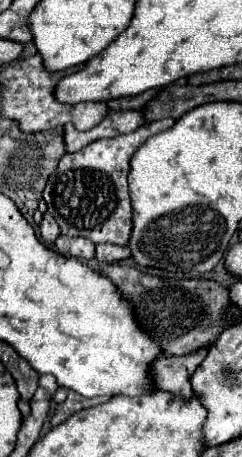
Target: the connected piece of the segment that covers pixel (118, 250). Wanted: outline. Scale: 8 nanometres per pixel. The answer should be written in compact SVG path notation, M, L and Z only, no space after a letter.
M98 244L96 246L96 260L100 264L114 264L124 258L130 258L128 246L114 246L114 244Z

